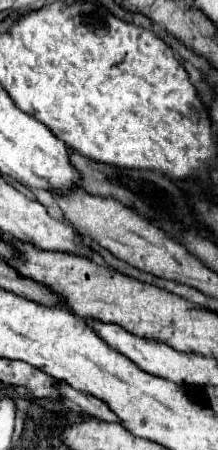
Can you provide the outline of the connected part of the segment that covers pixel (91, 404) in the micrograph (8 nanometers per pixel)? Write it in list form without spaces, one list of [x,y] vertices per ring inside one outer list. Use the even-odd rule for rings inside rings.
[[[58,382],[58,388],[62,390],[62,394],[66,398],[70,398],[74,404],[80,406],[82,412],[94,416],[94,418],[100,418],[104,422],[120,422],[118,416],[104,404],[100,402],[98,398],[92,398],[90,394],[84,394],[84,392],[78,392],[78,390],[72,390],[70,386],[66,386],[66,382]]]

